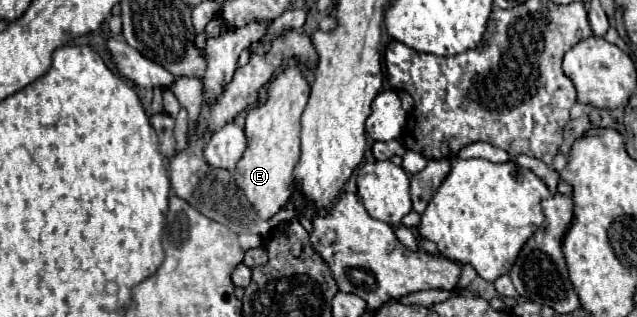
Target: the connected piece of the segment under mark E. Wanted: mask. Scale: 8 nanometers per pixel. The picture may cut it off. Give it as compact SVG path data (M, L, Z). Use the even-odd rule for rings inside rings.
M286 67L268 85L266 103L248 111L244 127L248 147L232 171L232 177L260 219L274 217L294 193L294 167L300 161L300 117L308 97L310 85L302 71L298 67Z

